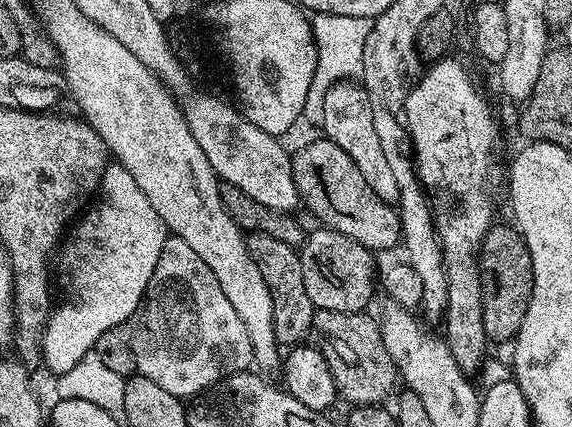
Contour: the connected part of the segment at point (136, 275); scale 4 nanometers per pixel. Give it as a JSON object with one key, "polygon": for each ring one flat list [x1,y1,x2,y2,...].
{"polygon":[[109,163,104,168,104,173,100,176,100,188,98,190,98,201,100,197,100,214,97,217,81,216,76,224,71,226,70,232,61,240,58,246,58,252,54,257,54,269,60,272,60,285,68,292,68,297,72,301,64,301,60,306,53,308,48,314,48,322,44,325,44,339,42,342,42,362,53,375,59,375,70,371,70,367,74,367,74,363,78,363,87,353,95,350,98,339,102,339,102,335,106,335,106,331,121,328,125,323,137,316,138,310,141,308,142,302,145,300,148,292,148,284,150,283,150,275,154,275,154,267,158,267,158,255,162,255,162,247,164,240,169,237,169,232,165,229,162,219,158,215,158,211,154,211,154,207,150,207,150,199,146,199,146,195,142,191,142,187,138,187,138,183,134,183,134,175,130,175,130,171,126,171,126,167,122,167,118,163]]}

